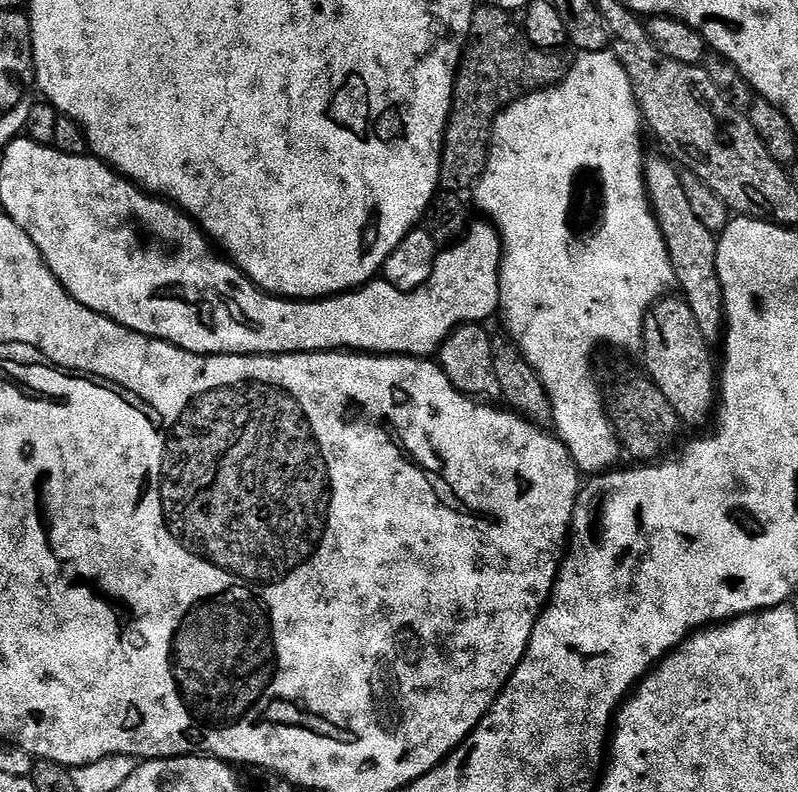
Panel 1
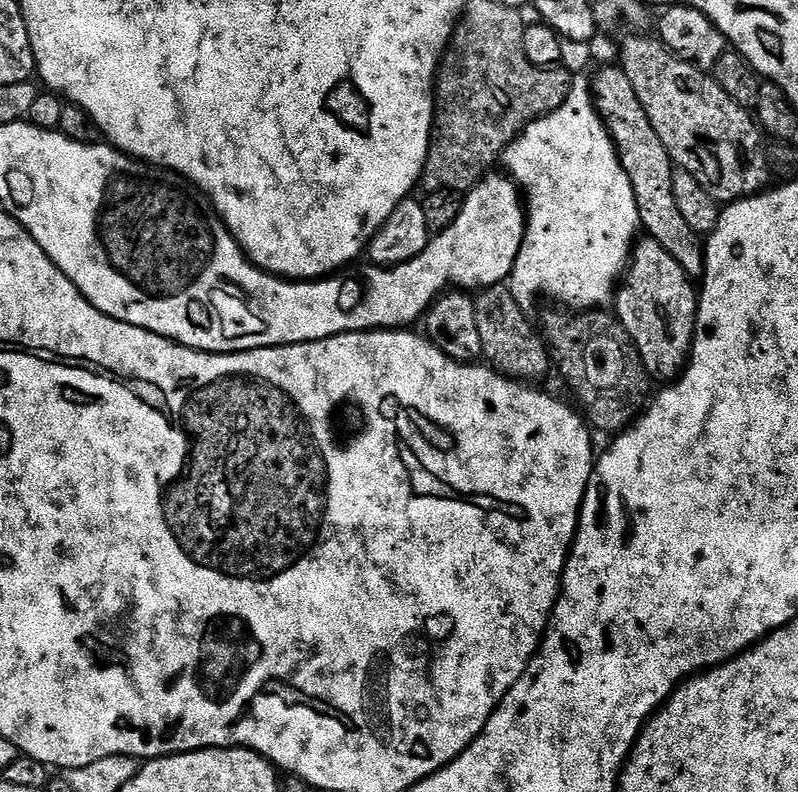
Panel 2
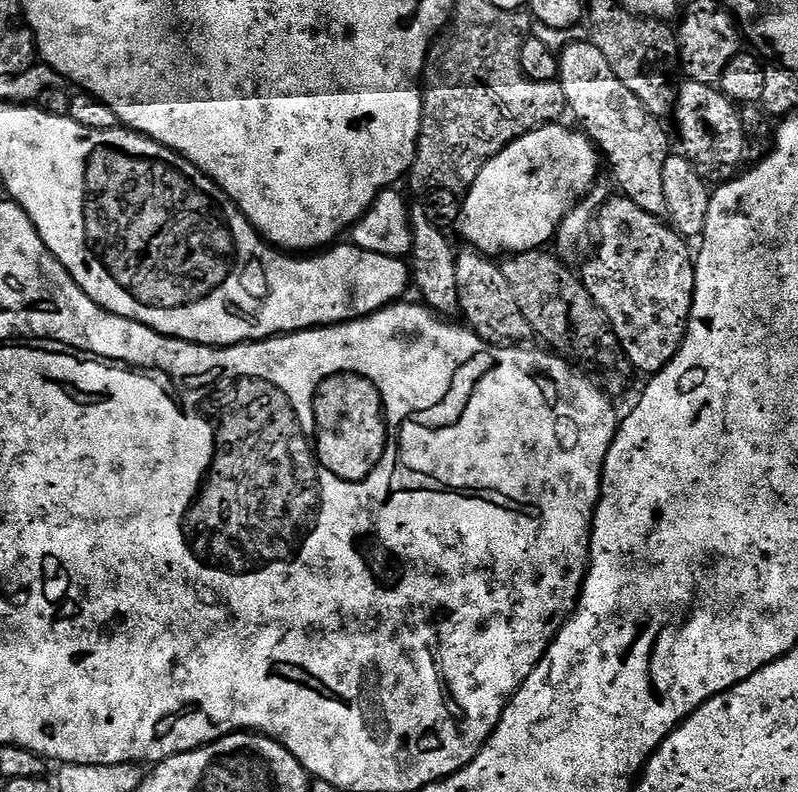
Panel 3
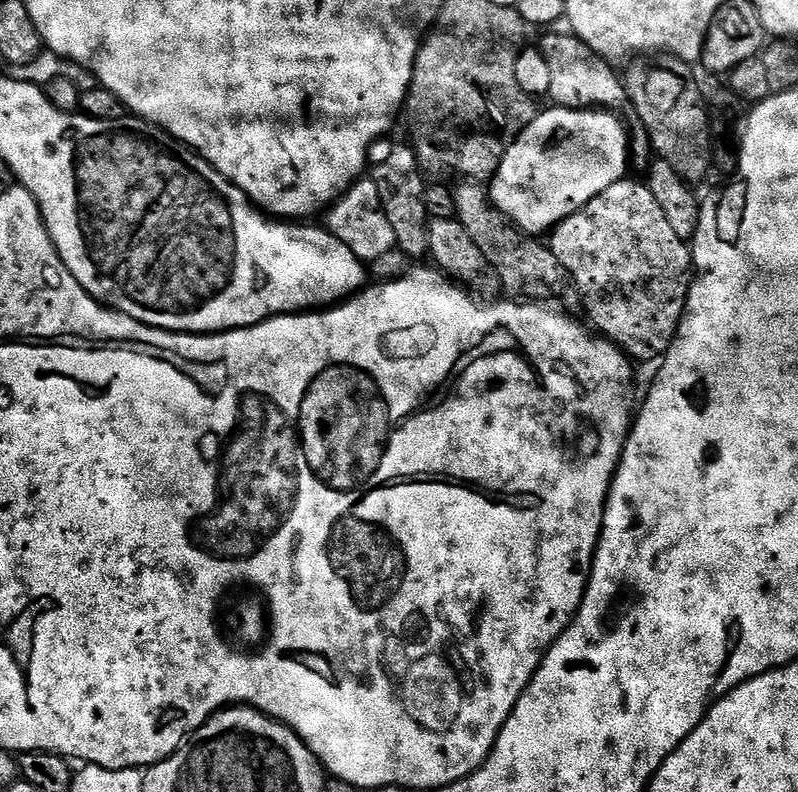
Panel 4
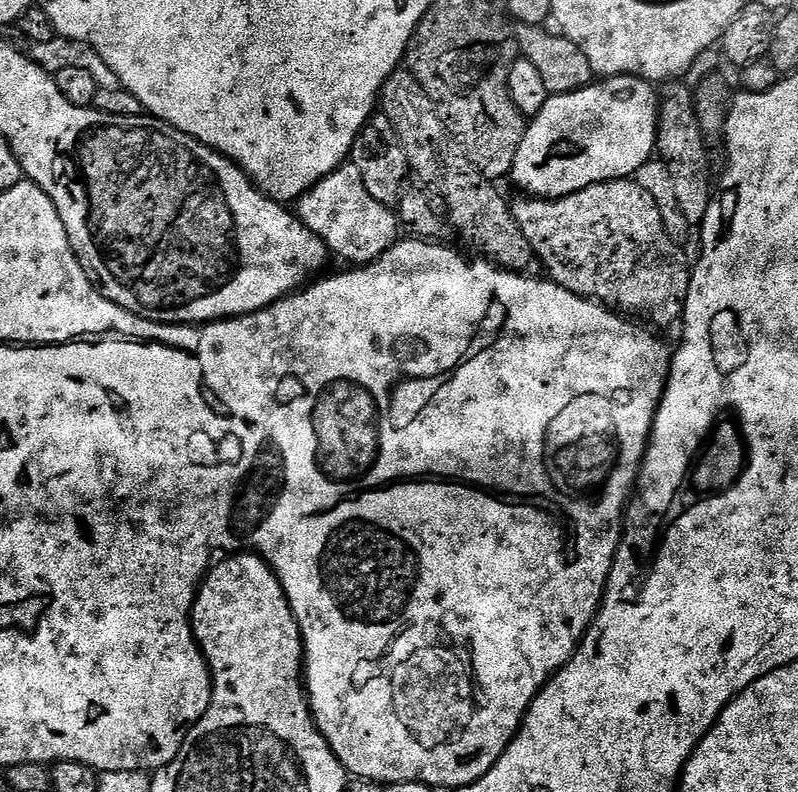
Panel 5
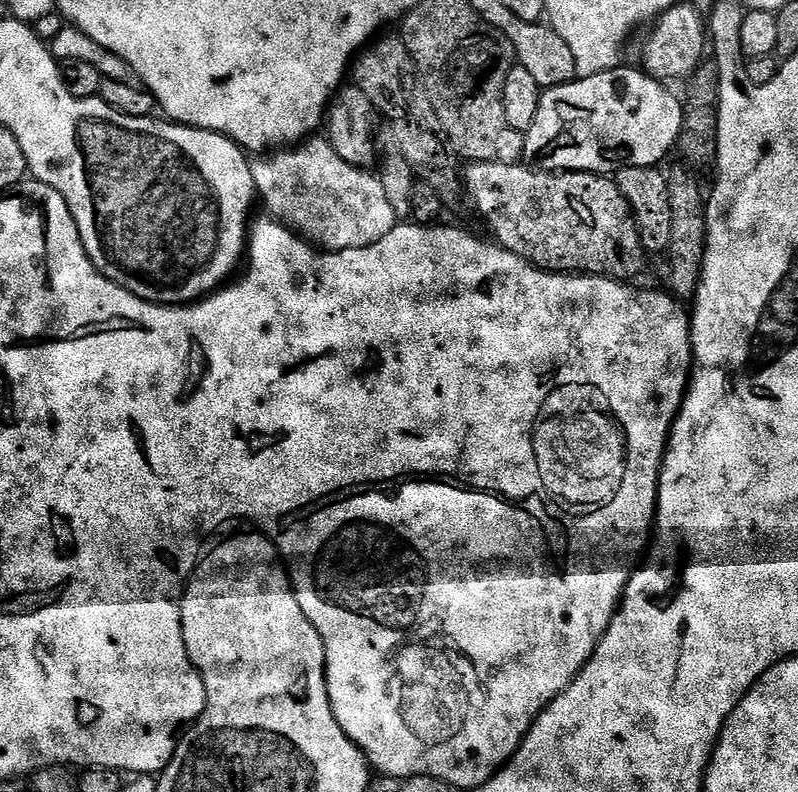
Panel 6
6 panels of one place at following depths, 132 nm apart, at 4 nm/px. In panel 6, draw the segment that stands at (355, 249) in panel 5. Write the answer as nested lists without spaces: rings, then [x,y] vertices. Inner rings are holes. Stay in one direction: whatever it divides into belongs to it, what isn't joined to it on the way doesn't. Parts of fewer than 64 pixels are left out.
[[[309,138],[271,158],[253,159],[251,166],[259,199],[264,199],[268,207],[267,215],[321,249],[341,252],[374,246],[374,242],[382,242],[382,238],[386,238],[386,234],[390,234],[390,230],[398,223],[394,209],[386,198],[386,190],[382,190],[379,175],[350,166],[350,162],[342,162],[327,139]]]

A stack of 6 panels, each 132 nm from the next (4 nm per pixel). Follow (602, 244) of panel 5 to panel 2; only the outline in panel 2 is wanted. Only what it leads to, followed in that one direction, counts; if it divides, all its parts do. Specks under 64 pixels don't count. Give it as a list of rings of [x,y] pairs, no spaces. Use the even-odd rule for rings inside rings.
[[[641,239],[631,251],[630,263],[614,293],[614,315],[638,346],[653,381],[675,381],[689,363],[696,339],[697,303],[693,277],[682,270],[674,254],[666,254],[656,240]]]

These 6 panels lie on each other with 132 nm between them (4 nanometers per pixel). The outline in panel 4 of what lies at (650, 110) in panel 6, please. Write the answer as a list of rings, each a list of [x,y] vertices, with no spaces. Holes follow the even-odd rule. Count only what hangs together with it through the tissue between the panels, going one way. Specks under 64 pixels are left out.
[[[559,106],[549,107],[549,112],[541,111],[536,117],[536,121],[532,123],[528,129],[524,131],[519,138],[508,147],[507,154],[500,160],[499,166],[496,167],[496,175],[490,181],[490,195],[492,205],[500,211],[503,216],[508,217],[513,224],[522,232],[529,234],[548,234],[556,225],[561,224],[566,218],[570,218],[579,208],[585,208],[594,198],[598,198],[598,194],[602,194],[602,190],[606,190],[610,186],[614,186],[614,182],[625,179],[629,175],[628,164],[630,168],[630,132],[624,124],[619,120],[617,113],[612,110],[597,110],[594,108],[562,108]]]

